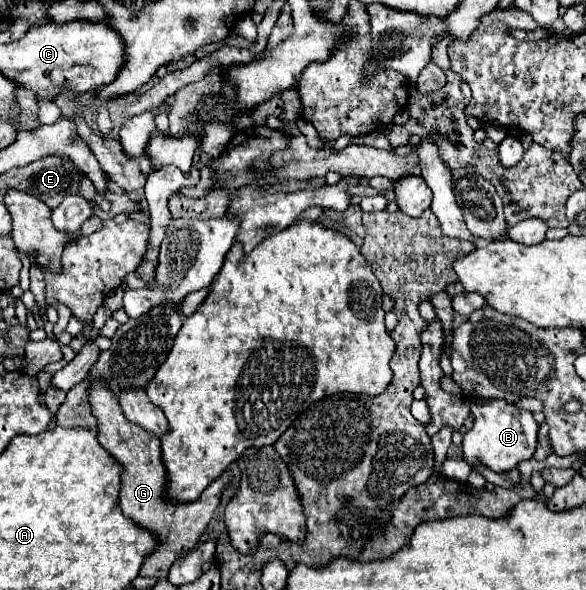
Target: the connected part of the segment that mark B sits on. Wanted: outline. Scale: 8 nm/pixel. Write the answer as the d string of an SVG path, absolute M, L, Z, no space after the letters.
M476 399L470 403L474 425L464 433L464 461L468 465L484 465L494 473L512 471L520 461L526 461L534 455L538 423L532 413L514 413L514 405L496 399Z

